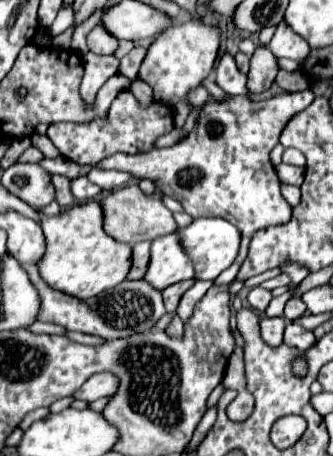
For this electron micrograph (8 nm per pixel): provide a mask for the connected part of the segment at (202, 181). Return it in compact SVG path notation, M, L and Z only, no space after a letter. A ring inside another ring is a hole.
M308 88L302 90L302 92L282 92L282 94L276 94L270 100L262 100L262 102L252 102L248 96L226 96L222 100L212 98L202 108L202 112L198 116L196 136L194 136L194 130L192 130L186 140L178 142L172 148L156 148L156 150L150 150L146 154L136 154L136 156L114 154L114 156L102 160L96 166L78 166L78 164L66 160L62 156L58 156L54 160L44 158L40 162L40 166L44 170L48 170L50 174L62 174L62 176L66 176L70 180L78 178L78 176L86 176L92 168L116 168L116 170L128 172L136 180L152 180L160 192L166 192L168 196L178 200L182 204L184 212L188 216L192 216L192 218L196 218L196 216L218 216L218 218L228 220L230 224L234 224L240 230L242 242L240 242L238 258L234 258L234 262L214 280L216 286L222 286L222 284L230 284L236 278L238 268L246 258L252 234L262 226L286 224L290 220L290 216L292 216L292 206L280 194L280 180L278 180L276 170L274 170L274 166L270 162L270 152L278 144L278 134L284 130L288 120L296 112L304 110L312 100L314 100L314 92L308 90Z

